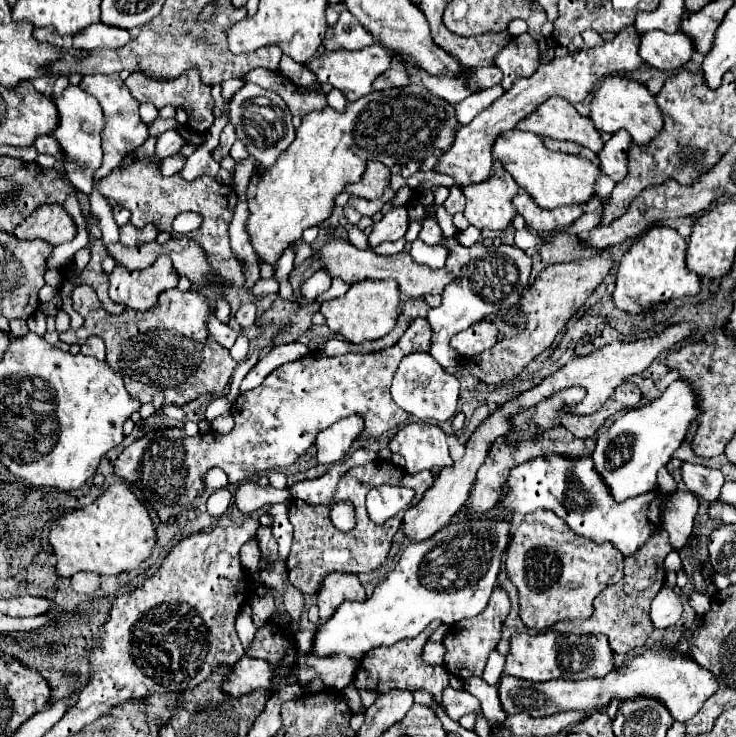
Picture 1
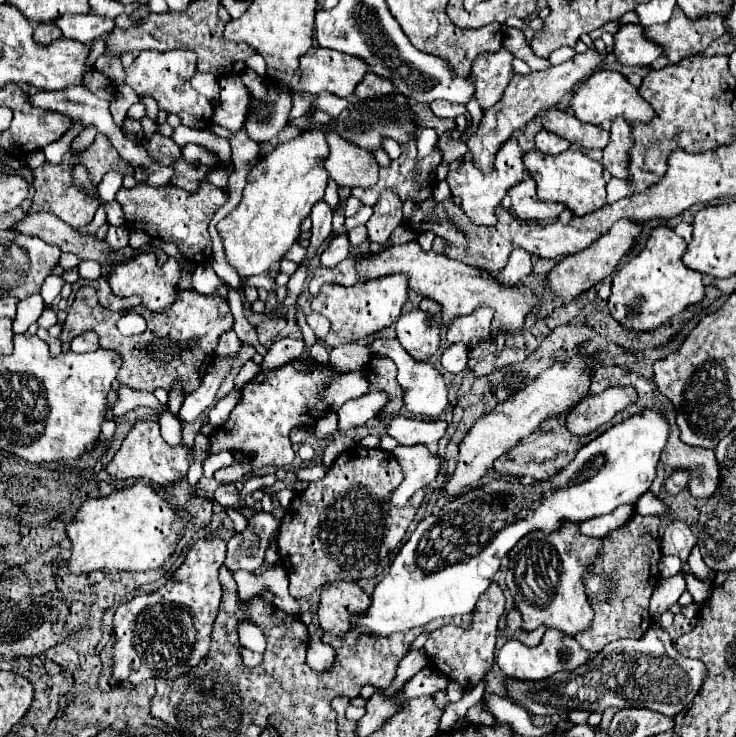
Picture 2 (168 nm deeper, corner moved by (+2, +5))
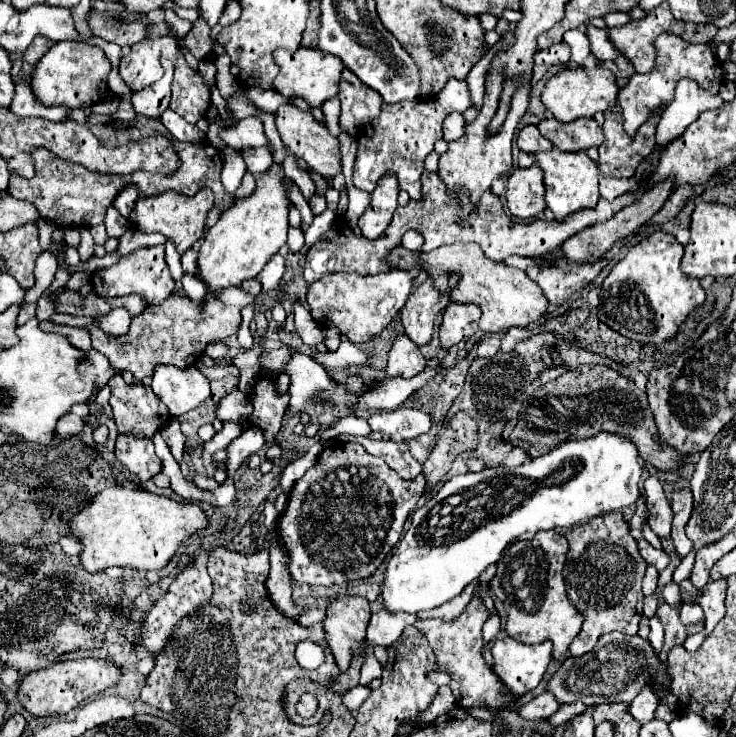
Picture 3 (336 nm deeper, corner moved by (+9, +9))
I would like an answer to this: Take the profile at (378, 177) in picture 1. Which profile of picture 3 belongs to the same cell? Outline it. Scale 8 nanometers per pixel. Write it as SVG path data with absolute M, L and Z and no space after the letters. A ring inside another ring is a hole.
M282 104L276 112L276 128L284 144L290 148L290 152L296 154L298 158L304 158L318 174L326 178L334 178L336 174L342 172L342 154L340 154L338 138L334 138L322 122L312 118L310 112L304 112L292 104Z

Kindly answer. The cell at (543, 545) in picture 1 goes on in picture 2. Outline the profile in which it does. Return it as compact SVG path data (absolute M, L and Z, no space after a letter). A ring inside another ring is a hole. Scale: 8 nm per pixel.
M565 524L553 534L527 534L509 552L509 570L505 586L521 612L521 630L535 630L545 626L547 630L559 630L567 636L575 636L593 622L593 608L587 602L583 574L593 564L601 546L599 538L589 538L579 532L577 524Z

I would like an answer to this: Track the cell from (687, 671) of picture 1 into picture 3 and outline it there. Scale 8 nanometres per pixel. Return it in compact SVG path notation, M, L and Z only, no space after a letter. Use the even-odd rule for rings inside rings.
M610 632L606 636L602 636L598 640L598 646L594 646L594 650L590 650L588 654L584 656L578 656L578 658L566 658L562 662L562 666L552 674L552 678L548 680L546 684L546 692L552 692L556 696L556 700L560 704L574 704L574 702L584 702L586 706L596 706L596 704L602 704L602 702L626 702L630 704L640 692L642 688L654 688L658 686L658 690L662 692L662 702L666 704L672 704L674 702L674 694L670 690L670 672L668 672L668 664L660 660L660 656L654 652L650 640L642 638L642 636L626 636L622 632Z

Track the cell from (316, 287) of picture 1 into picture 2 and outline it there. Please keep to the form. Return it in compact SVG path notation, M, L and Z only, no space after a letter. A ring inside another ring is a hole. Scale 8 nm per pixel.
M339 234L323 250L319 260L321 260L321 266L337 266L347 256L349 256L349 238L347 238L347 234Z

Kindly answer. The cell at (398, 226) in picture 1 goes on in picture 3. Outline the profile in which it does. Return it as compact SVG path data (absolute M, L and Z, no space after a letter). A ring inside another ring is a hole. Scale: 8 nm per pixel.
M386 174L378 180L376 190L372 192L370 206L358 220L358 226L366 238L376 240L386 230L386 226L390 224L392 214L398 206L396 204L398 192L400 192L400 188L398 188L398 180L394 174Z

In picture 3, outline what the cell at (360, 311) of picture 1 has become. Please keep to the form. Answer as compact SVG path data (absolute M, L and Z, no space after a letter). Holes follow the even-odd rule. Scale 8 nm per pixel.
M388 270L376 276L332 272L308 286L306 302L310 306L310 314L320 326L336 326L340 336L354 344L362 344L378 336L398 316L410 292L412 274L406 270Z

